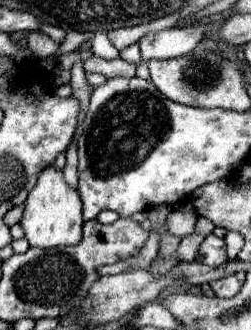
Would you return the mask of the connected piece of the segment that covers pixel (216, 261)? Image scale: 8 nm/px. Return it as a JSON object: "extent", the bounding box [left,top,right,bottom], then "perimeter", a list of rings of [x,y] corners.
{"extent":[196,233,228,267],"perimeter":[[[214,233],[206,235],[202,245],[198,247],[198,255],[196,255],[198,263],[204,263],[208,267],[220,267],[228,261],[226,257],[226,247],[224,247],[224,239],[216,237]]]}

